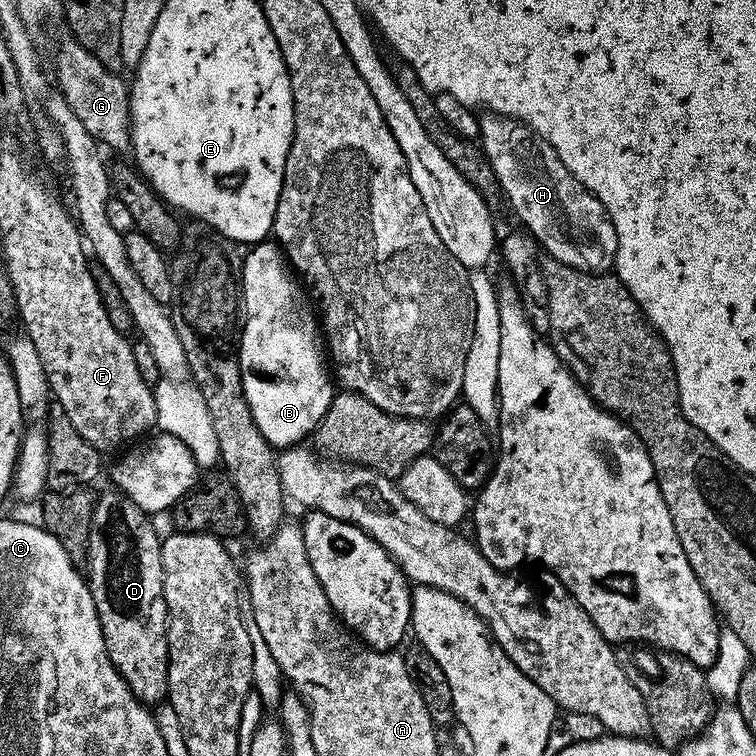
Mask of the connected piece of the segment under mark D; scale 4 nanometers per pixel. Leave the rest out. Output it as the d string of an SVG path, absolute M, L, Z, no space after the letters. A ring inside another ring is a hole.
M119 490L111 491L98 496L92 509L92 529L88 532L87 559L87 563L92 564L92 573L87 573L86 576L88 589L92 591L94 606L102 626L102 638L106 646L106 654L110 658L110 662L116 667L118 674L126 682L126 686L130 686L130 690L138 697L141 704L153 706L152 704L157 703L156 705L159 705L168 695L168 607L164 597L164 575L162 574L162 554L160 553L162 536L161 533L156 533L155 526L148 521L151 520L149 513L143 512L138 506L134 506L134 502L130 502L130 498L126 498Z

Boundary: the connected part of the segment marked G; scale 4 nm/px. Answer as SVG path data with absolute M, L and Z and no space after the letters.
M68 38L56 56L54 80L56 84L60 83L59 95L64 97L78 122L82 122L82 126L86 126L90 135L105 149L113 148L116 152L127 153L132 147L130 88L126 80L124 84L122 77L123 75L106 70L106 66L102 66L94 54L90 54L72 38Z

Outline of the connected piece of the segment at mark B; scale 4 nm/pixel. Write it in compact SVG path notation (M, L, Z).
M261 242L247 252L242 260L242 331L238 336L242 390L258 430L273 449L283 450L315 433L332 401L334 384L326 367L317 313L294 279L280 245Z

